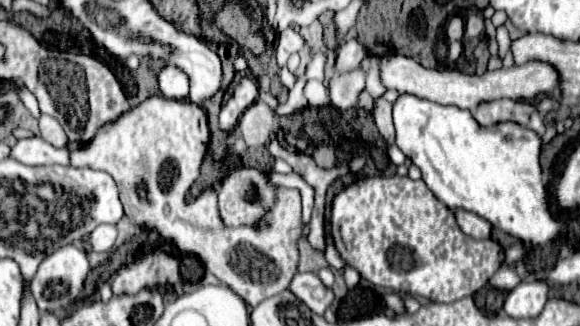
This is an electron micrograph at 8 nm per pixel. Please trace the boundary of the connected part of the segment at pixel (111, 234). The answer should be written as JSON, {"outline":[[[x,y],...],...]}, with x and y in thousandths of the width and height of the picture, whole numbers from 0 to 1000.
{"outline":[[[169,690],[159,715],[155,715],[155,758],[159,770],[172,776],[172,770],[186,770],[200,739],[200,696],[197,690]]]}

